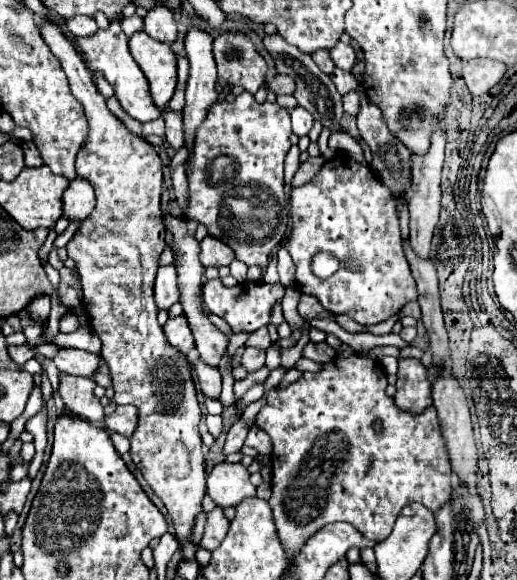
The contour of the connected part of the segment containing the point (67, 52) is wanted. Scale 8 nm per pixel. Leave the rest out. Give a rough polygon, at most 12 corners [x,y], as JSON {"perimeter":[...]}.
{"perimeter":[[63,32],[95,210],[67,244],[131,460],[183,558],[203,512],[191,366],[157,322],[157,150],[105,104]]}

